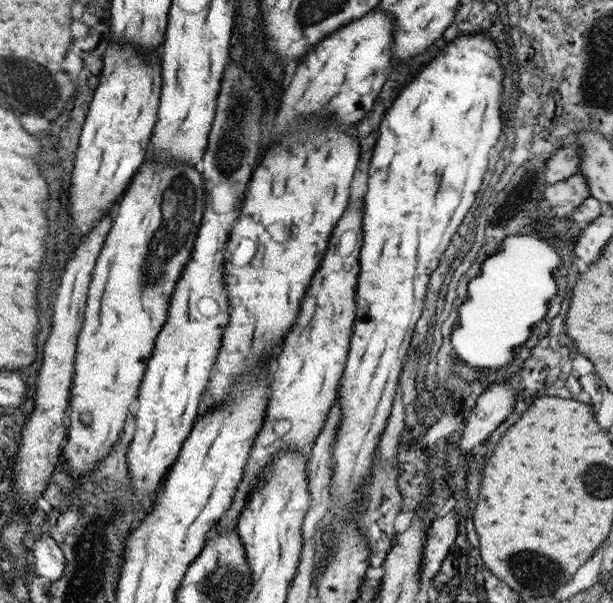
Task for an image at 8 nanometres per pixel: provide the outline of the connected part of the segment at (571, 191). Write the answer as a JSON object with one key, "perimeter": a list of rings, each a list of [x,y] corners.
{"perimeter":[[[576,174],[546,188],[538,204],[538,214],[552,212],[559,219],[570,216],[579,203],[589,196],[590,188],[586,184],[586,179]]]}

